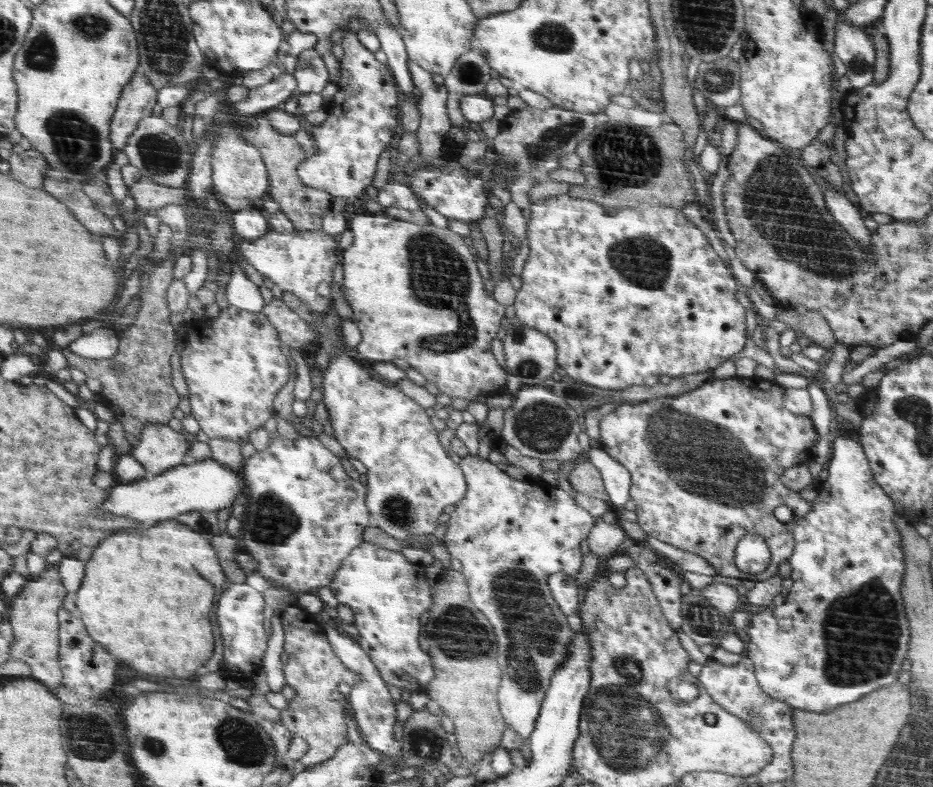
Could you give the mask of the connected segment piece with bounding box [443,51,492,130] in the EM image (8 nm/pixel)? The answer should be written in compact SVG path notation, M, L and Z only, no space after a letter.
M469 51L460 56L454 70L443 75L444 85L448 89L447 115L451 126L460 127L467 122L459 109L460 97L473 94L485 94L485 86L492 79L492 68L482 53Z

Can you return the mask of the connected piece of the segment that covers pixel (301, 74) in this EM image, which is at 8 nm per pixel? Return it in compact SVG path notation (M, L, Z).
M314 46L300 52L298 66L293 74L298 81L298 90L302 93L320 93L330 82L328 69Z

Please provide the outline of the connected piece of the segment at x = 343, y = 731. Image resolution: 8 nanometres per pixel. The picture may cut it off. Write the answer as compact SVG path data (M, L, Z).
M290 605L280 613L283 626L283 650L288 654L288 662L283 665L286 685L296 691L296 696L289 700L288 706L280 711L281 722L293 733L294 737L303 738L309 746L308 752L301 758L308 769L326 762L335 756L336 751L349 742L349 726L344 722L344 696L338 692L340 682L348 685L360 684L360 677L348 669L326 640L322 628L314 622L314 613Z

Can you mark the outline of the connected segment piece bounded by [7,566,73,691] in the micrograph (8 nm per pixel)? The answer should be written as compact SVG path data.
M58 566L48 569L37 578L33 577L23 591L11 601L8 620L15 635L11 655L20 658L32 668L32 677L46 684L53 691L64 686L65 674L61 667L61 618L59 610L66 598L73 596L64 584Z

